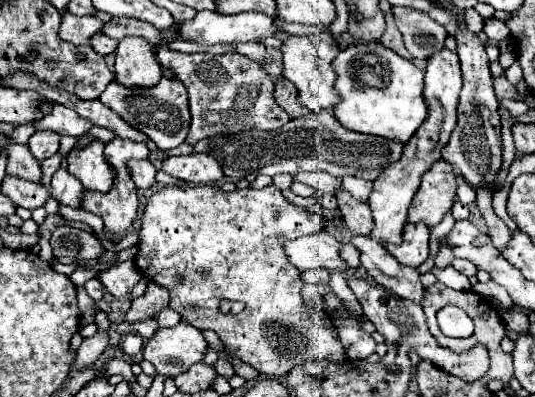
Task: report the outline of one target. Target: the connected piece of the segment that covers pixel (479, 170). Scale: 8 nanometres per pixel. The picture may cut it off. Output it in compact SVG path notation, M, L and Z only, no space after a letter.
M467 29L455 35L457 55L461 59L463 71L463 89L459 95L457 107L457 125L451 133L449 143L443 147L443 159L461 171L471 187L481 187L483 183L493 183L501 167L501 119L499 103L493 93L493 79L489 73L489 59L485 45L477 39L475 33Z

